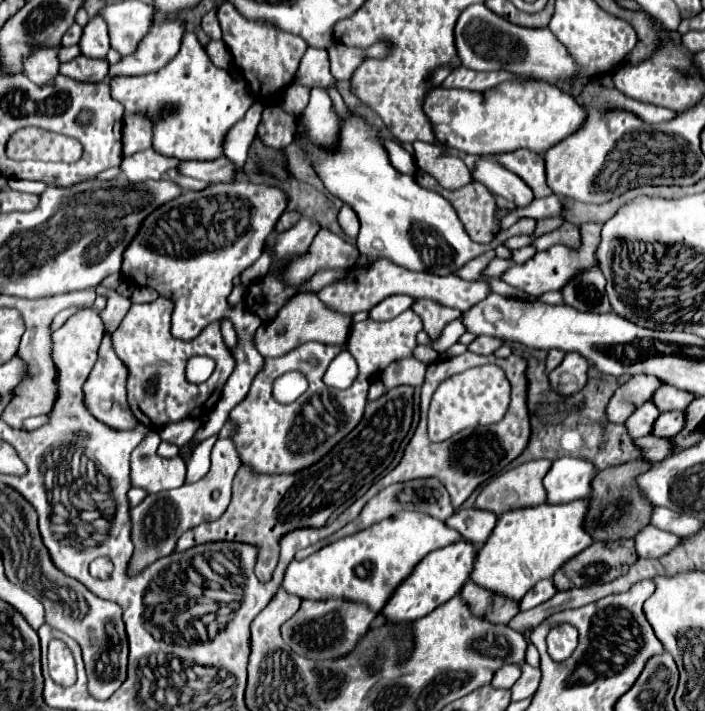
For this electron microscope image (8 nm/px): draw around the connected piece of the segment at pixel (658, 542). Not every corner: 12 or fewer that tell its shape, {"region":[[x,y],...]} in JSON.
{"region":[[652,525],[634,537],[638,557],[666,555],[678,543]]}

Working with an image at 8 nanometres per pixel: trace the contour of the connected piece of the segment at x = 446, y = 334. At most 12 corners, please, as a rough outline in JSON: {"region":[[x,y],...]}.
{"region":[[460,319],[448,323],[436,339],[426,331],[418,333],[418,343],[440,353],[452,347],[462,333]]}

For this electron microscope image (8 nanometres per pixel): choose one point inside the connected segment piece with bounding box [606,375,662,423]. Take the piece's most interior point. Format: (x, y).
(627, 397)

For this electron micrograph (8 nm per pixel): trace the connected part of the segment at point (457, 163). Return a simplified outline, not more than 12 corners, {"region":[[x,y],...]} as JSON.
{"region":[[416,141],[418,167],[442,187],[460,189],[472,181],[468,167],[440,145]]}

